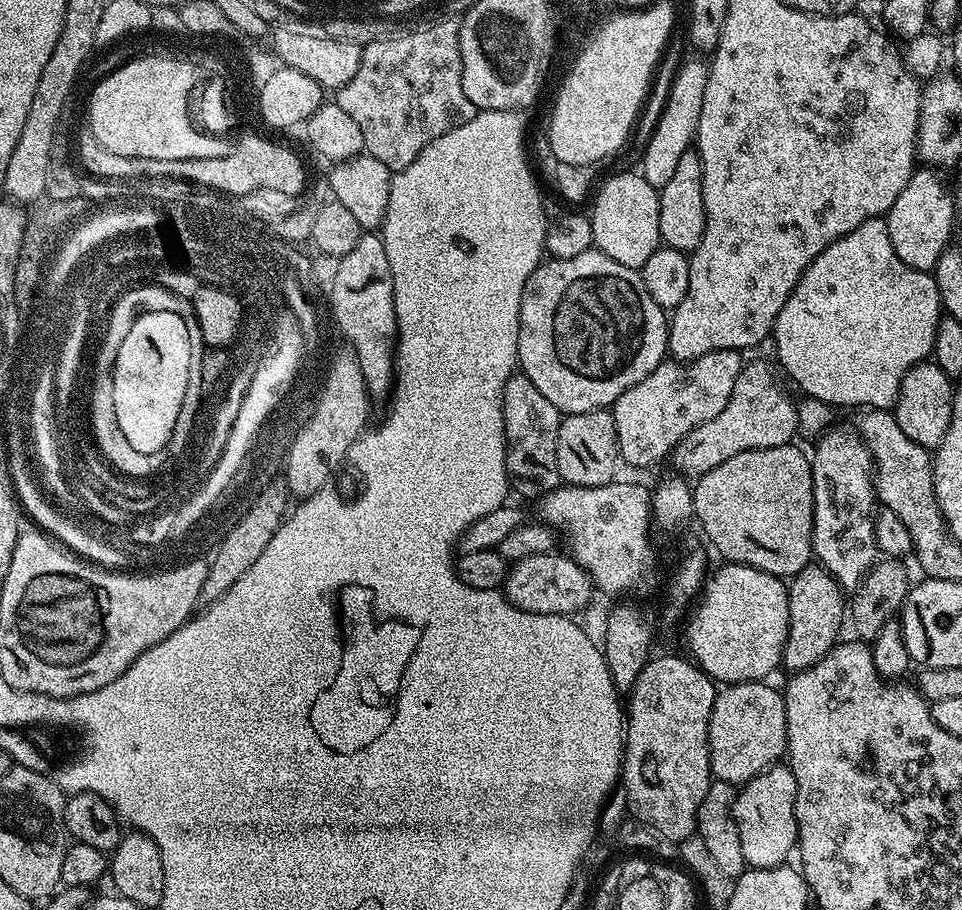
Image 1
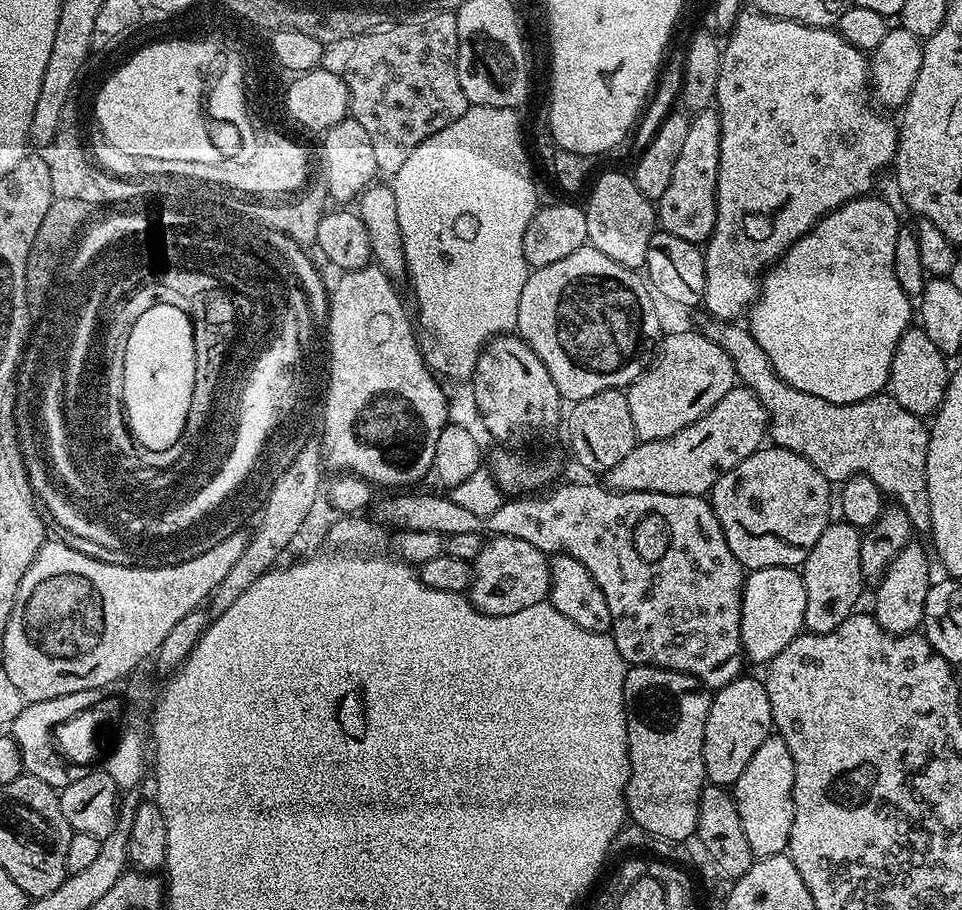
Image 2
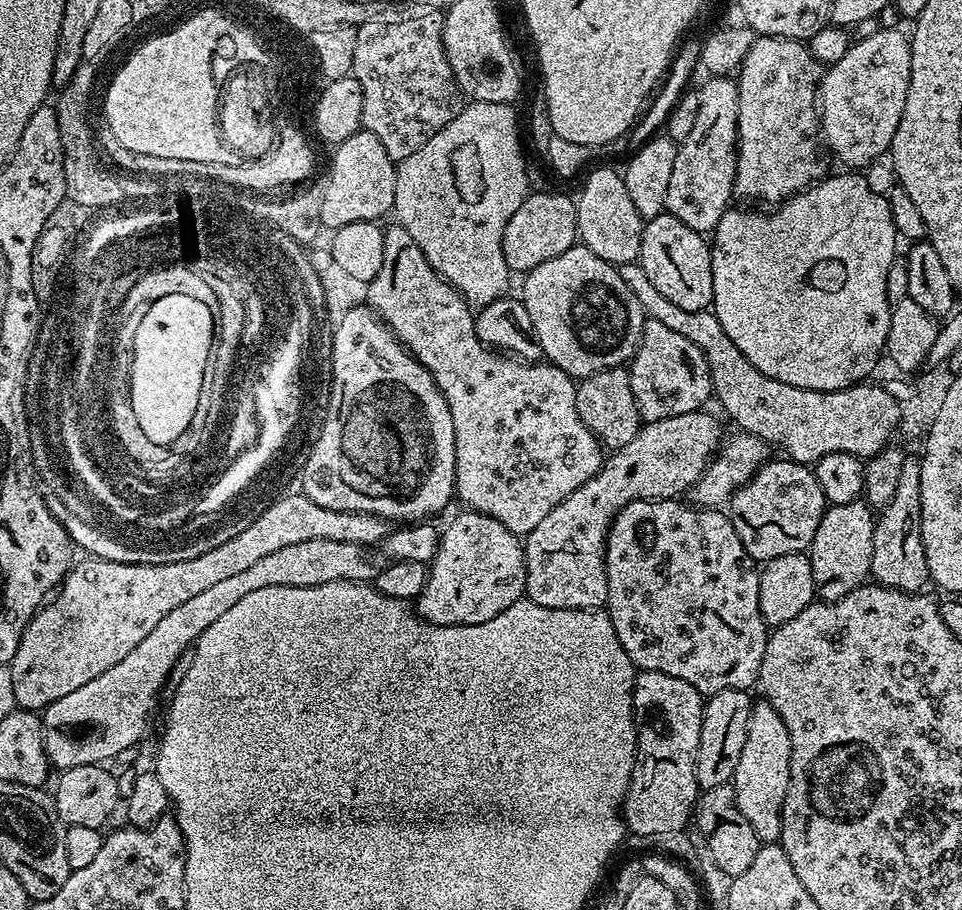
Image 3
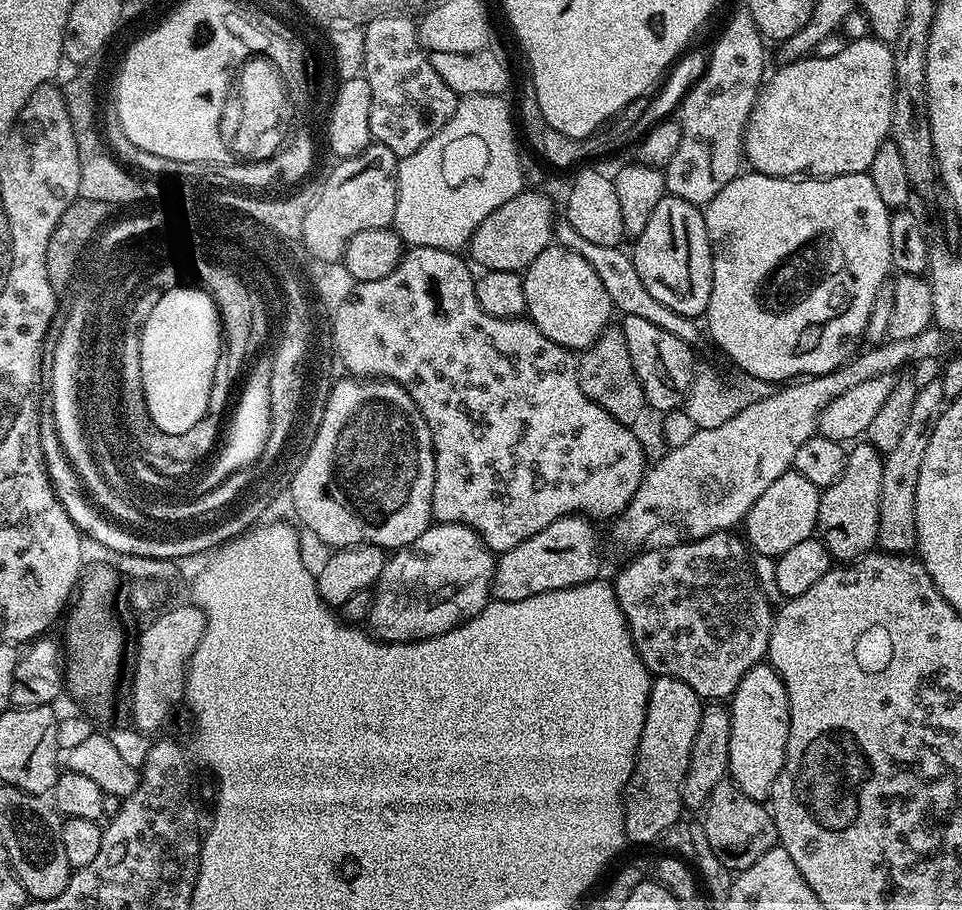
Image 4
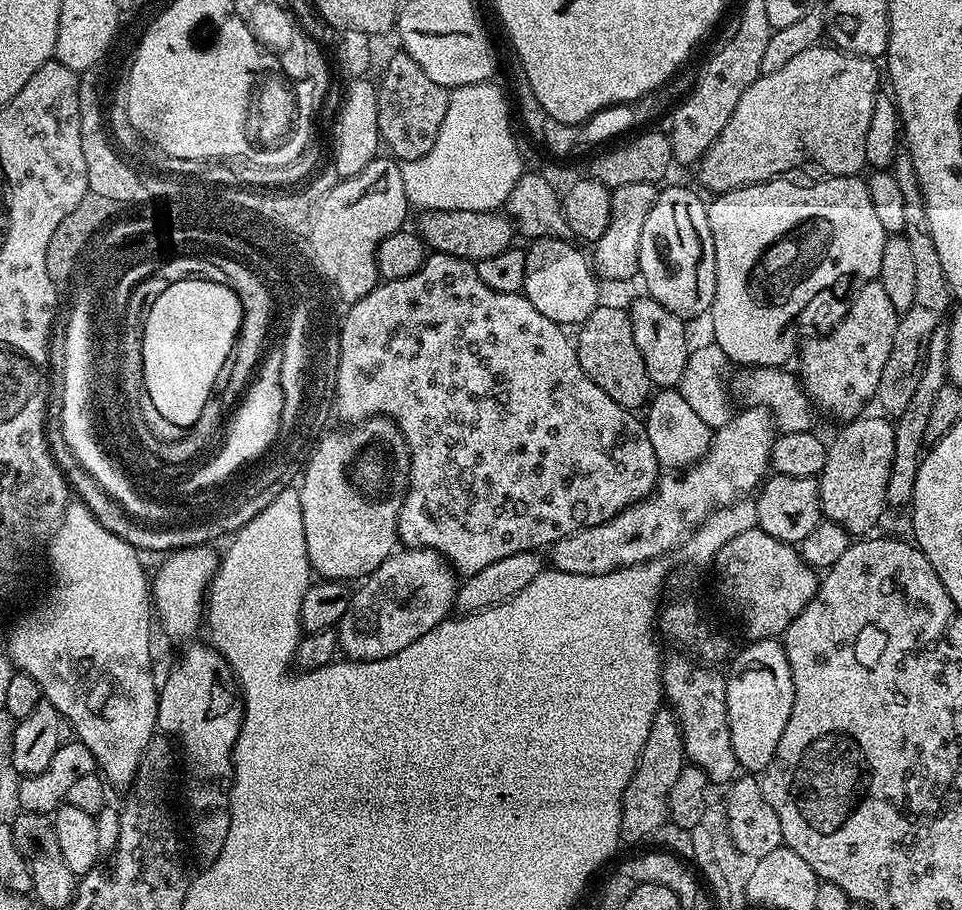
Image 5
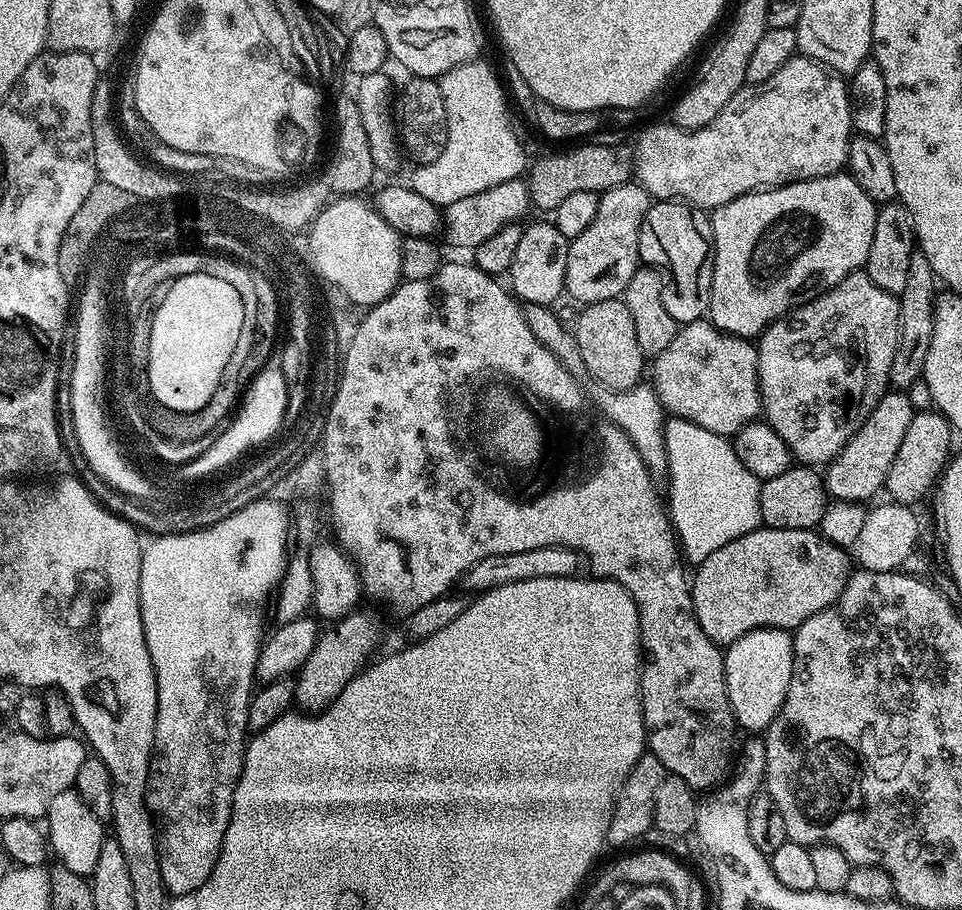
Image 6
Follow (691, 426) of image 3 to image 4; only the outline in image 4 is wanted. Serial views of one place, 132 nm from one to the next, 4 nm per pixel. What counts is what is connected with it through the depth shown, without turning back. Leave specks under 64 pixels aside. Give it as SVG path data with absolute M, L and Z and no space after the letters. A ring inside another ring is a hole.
M583 514L563 516L534 538L518 542L514 550L499 553L492 575L492 596L497 600L518 602L550 590L562 590L597 579L600 572L600 544L596 541L597 525Z

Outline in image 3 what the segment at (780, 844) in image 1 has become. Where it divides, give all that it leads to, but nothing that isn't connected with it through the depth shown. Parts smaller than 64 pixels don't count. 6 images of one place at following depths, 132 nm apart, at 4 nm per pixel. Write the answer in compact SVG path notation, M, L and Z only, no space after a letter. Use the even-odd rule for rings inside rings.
M760 698L753 703L750 710L750 726L746 726L746 743L742 746L742 758L731 778L731 786L736 795L738 810L742 810L746 822L754 826L754 834L764 844L774 844L780 839L782 826L782 802L790 786L790 758L792 743L786 730L786 722L770 706L768 701Z

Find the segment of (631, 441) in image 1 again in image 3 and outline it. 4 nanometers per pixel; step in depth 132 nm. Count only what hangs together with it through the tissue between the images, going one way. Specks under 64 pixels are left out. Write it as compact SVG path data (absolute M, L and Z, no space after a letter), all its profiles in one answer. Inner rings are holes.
M650 319L644 321L640 344L630 361L630 386L644 422L699 412L712 396L712 379L702 350L690 338L682 338L662 322Z

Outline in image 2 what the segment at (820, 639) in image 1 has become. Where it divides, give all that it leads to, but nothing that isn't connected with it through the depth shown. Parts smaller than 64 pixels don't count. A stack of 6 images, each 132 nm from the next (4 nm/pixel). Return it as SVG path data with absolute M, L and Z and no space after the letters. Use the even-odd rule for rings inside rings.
M829 522L822 530L822 538L814 542L808 557L802 565L802 575L806 588L806 612L804 626L807 631L826 634L838 626L847 616L857 611L856 603L860 600L860 549L861 529L853 524Z

